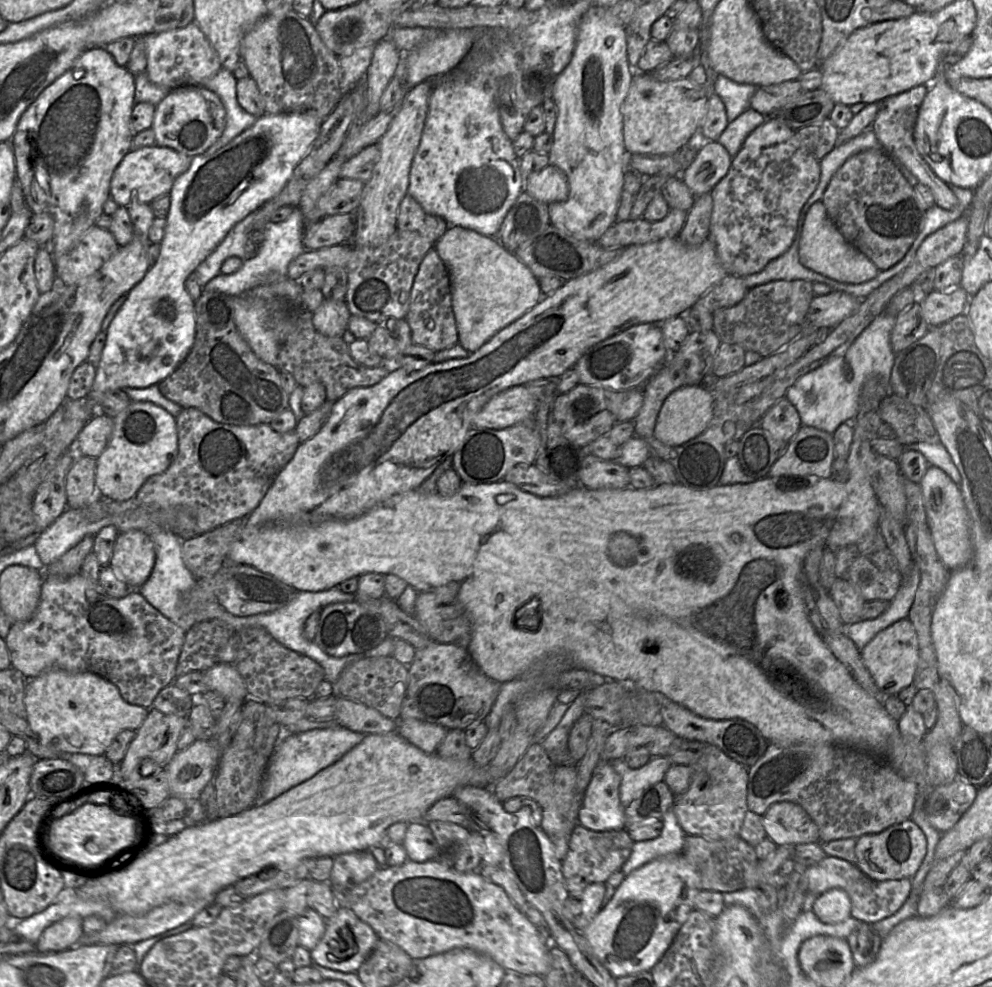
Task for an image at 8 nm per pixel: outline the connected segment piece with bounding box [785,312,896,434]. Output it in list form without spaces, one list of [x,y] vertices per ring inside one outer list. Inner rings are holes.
[[[885,312],[879,314],[842,355],[829,357],[787,388],[785,397],[797,409],[802,425],[833,434],[840,424],[852,422],[855,418],[860,404],[861,388],[869,376],[878,375],[889,381],[895,358],[890,342],[895,320],[896,316]]]

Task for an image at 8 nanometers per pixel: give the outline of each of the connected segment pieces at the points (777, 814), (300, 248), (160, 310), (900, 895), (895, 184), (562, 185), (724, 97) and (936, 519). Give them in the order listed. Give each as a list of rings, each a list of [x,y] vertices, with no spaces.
[[[775,802],[762,815],[767,836],[779,845],[800,845],[820,842],[819,831],[799,804]]]
[[[298,207],[282,222],[267,222],[262,228],[264,241],[259,253],[252,258],[243,261],[242,266],[232,274],[218,274],[211,279],[202,291],[219,291],[230,296],[238,296],[252,288],[277,281],[288,275],[288,266],[306,250],[303,245],[303,235],[307,222]]]
[[[282,113],[282,114],[264,114],[257,118],[254,125],[243,131],[240,135],[235,137],[228,144],[210,155],[200,154],[191,158],[189,168],[179,175],[170,190],[170,207],[166,217],[166,227],[164,236],[160,242],[161,248],[158,259],[149,268],[143,279],[137,283],[128,293],[123,305],[117,311],[115,317],[111,321],[107,329],[107,340],[102,353],[101,360],[98,364],[96,376],[89,395],[87,396],[97,407],[97,401],[102,393],[115,390],[130,388],[146,388],[151,385],[157,385],[159,382],[171,375],[176,368],[183,362],[190,352],[196,331],[196,318],[194,304],[195,300],[191,298],[185,288],[185,281],[189,274],[195,271],[197,266],[218,246],[218,244],[225,238],[231,228],[245,218],[251,212],[256,211],[266,201],[277,195],[292,176],[297,165],[307,156],[314,141],[319,135],[321,123],[323,119],[305,113]]]
[[[827,856],[807,868],[808,892],[821,895],[832,889],[844,890],[851,900],[851,917],[869,924],[894,915],[907,901],[911,892],[911,878],[877,881],[864,874],[855,863]]]
[[[882,148],[868,149],[849,157],[832,176],[822,202],[844,238],[865,254],[880,271],[892,267],[903,258],[919,234],[926,214],[922,199]]]
[[[548,164],[528,176],[524,190],[535,199],[550,204],[567,199],[569,184],[567,176],[561,169]]]
[[[722,75],[717,76],[714,84],[715,93],[725,105],[729,122],[750,108],[750,100],[757,89],[756,85],[740,84]]]
[[[929,466],[919,482],[927,522],[936,552],[951,572],[967,565],[972,558],[968,513],[960,487],[940,468]]]

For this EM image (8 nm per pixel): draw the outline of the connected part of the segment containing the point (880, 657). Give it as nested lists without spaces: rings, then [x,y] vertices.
[[[907,618],[895,622],[880,631],[860,654],[877,688],[886,694],[898,694],[913,683],[919,659],[919,644],[912,623]]]

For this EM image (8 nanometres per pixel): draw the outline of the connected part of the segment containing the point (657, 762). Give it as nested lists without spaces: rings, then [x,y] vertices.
[[[653,756],[639,768],[631,768],[623,758],[611,760],[610,763],[621,778],[619,798],[624,808],[644,789],[663,781],[667,770],[673,764],[664,756]]]

